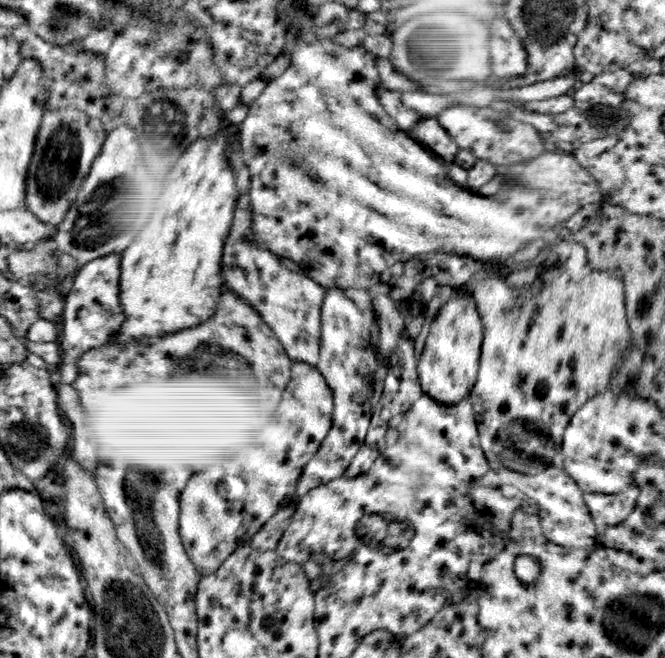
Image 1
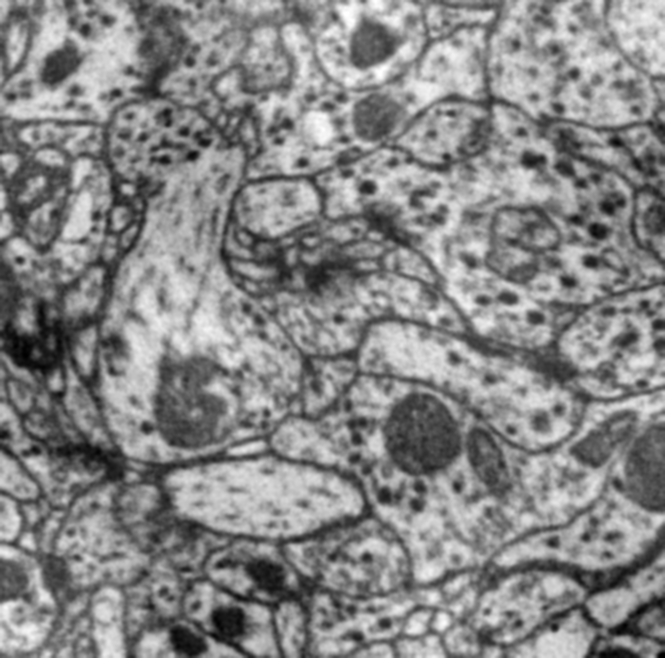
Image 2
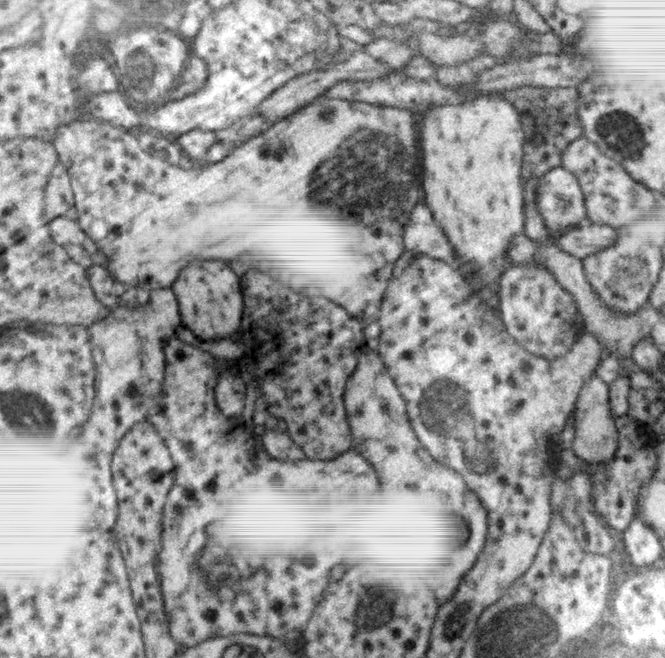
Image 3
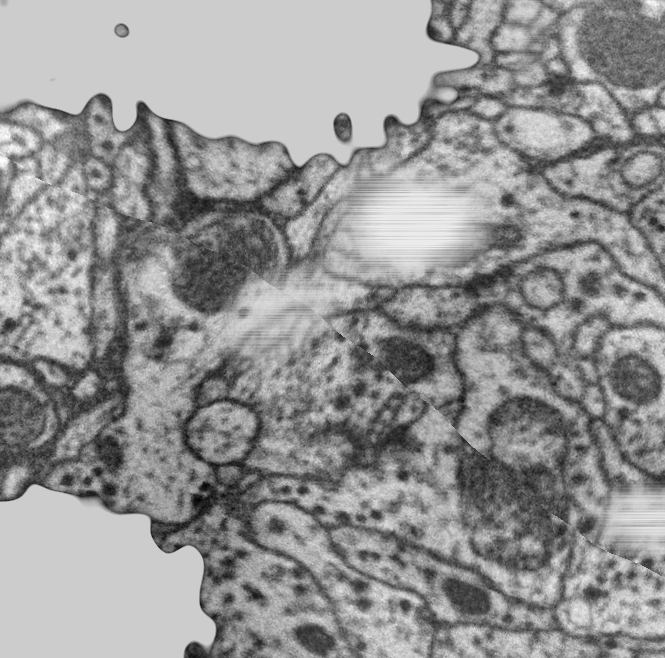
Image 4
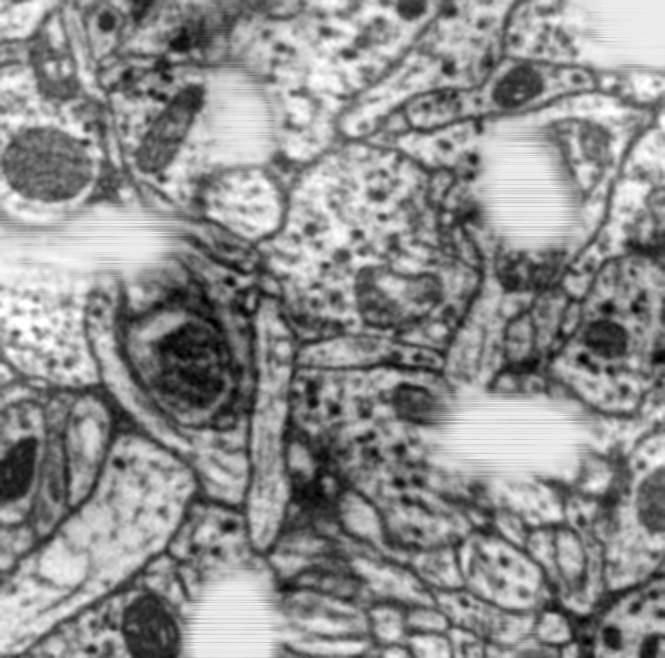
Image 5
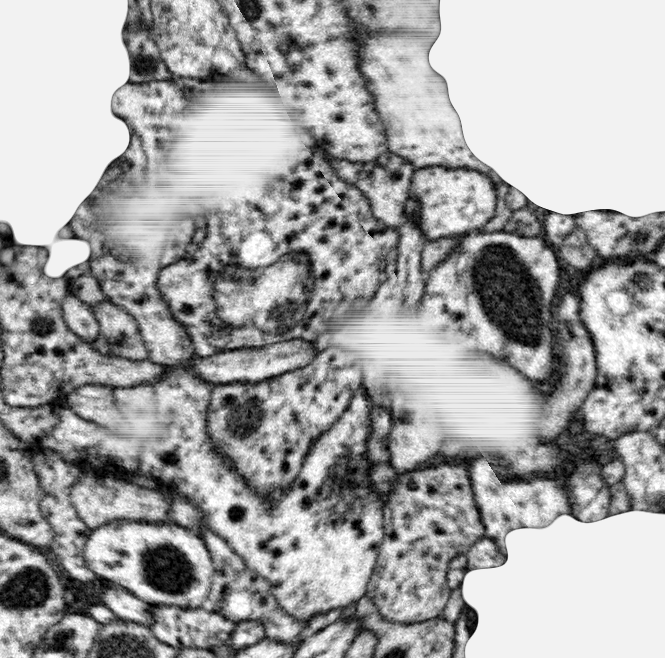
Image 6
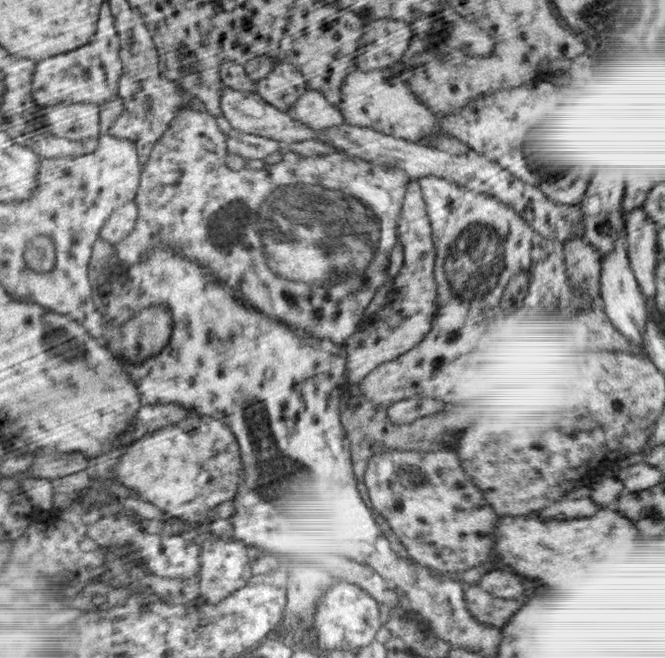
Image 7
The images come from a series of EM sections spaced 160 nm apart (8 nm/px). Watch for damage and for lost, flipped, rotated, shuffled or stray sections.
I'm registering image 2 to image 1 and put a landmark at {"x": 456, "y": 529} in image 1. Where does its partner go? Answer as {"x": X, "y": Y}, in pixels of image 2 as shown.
{"x": 497, "y": 172}

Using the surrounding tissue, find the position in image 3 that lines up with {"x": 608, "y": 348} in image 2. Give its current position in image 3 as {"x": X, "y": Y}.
{"x": 376, "y": 604}

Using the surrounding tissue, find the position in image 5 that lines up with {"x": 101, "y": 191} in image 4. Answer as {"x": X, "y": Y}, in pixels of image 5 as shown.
{"x": 56, "y": 392}

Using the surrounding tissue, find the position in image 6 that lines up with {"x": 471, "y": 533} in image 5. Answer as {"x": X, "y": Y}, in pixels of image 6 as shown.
{"x": 202, "y": 544}

